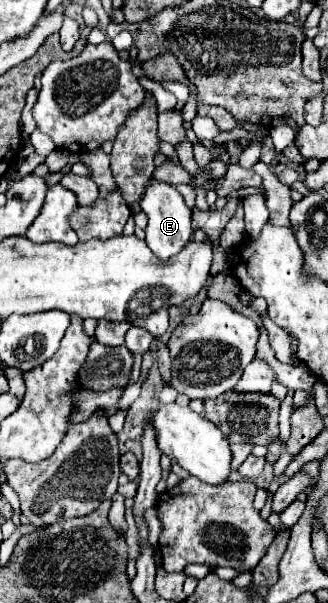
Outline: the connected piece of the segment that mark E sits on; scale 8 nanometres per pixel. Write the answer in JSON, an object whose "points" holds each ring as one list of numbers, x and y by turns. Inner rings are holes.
{"points":[[151,180,151,184,147,186,143,200,141,200,141,208,143,212,149,216,149,224,145,228,147,232,147,246,151,248,151,252,159,258,159,260,169,260,171,256,179,254,183,250,183,246,189,242,191,234,193,234,193,226,191,226,191,210,185,206,183,196,167,182,157,182]]}

